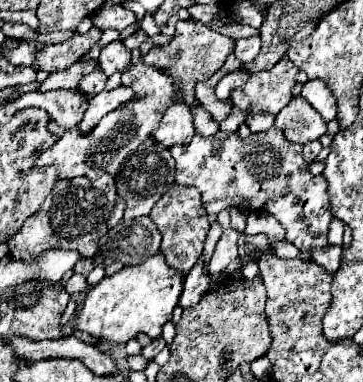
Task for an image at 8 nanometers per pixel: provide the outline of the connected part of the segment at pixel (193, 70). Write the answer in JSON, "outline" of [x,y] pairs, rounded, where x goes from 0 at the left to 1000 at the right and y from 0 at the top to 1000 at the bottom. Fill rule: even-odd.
{"outline":[[[515,50],[488,60],[488,81],[460,118],[427,118],[405,144],[394,144],[394,165],[433,175],[438,186],[455,186],[466,202],[477,202],[477,228],[482,228],[482,264],[488,270],[515,270],[521,280],[543,280],[548,264],[537,254],[537,223],[576,207],[598,181],[614,175],[625,144],[642,139],[647,107],[625,92],[609,92],[603,81],[576,76],[565,60],[543,50]]]}

